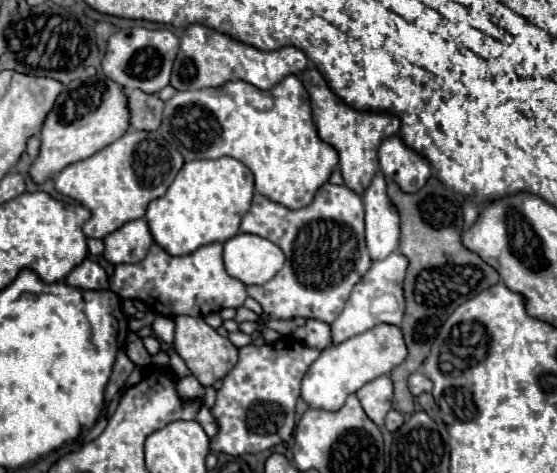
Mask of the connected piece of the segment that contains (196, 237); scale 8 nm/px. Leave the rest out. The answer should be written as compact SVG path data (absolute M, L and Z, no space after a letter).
M231 158L217 160L193 160L185 162L169 186L167 194L153 200L147 208L147 224L155 244L173 256L195 252L199 246L213 242L227 242L239 232L241 218L247 214L253 198L253 174L251 170Z

